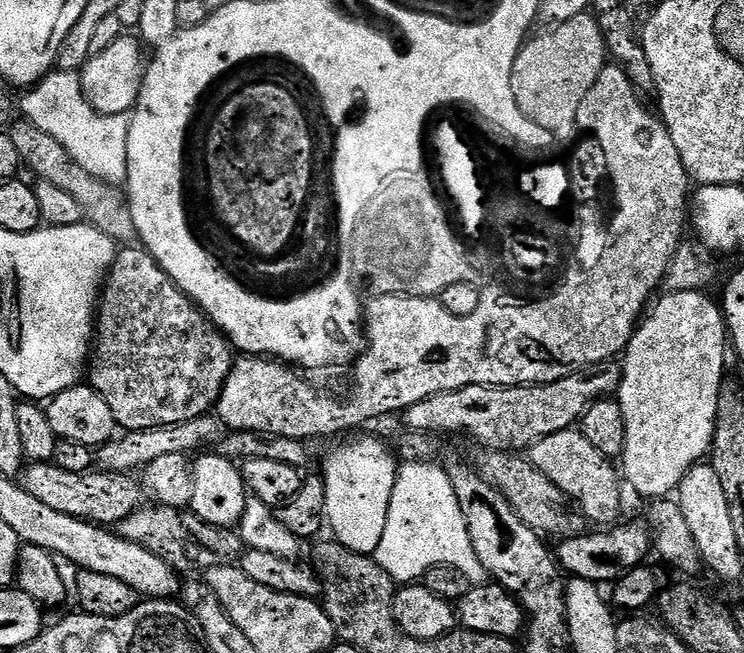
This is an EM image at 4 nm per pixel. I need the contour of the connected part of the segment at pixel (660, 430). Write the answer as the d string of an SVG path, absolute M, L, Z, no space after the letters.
M698 291L661 295L655 301L656 309L654 304L622 353L618 393L626 422L622 476L627 487L629 484L652 502L671 497L684 475L712 450L720 390L726 384L726 325L721 305L704 295L708 294Z

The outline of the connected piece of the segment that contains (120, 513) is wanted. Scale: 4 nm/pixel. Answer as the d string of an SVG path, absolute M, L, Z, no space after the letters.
M32 462L23 469L22 483L26 494L39 498L43 504L62 514L78 516L82 520L101 526L116 526L135 512L142 504L142 488L123 472L93 470L82 474L70 474L51 462Z

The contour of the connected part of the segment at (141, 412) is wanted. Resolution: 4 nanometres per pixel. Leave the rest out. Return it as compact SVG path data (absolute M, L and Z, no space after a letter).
M124 246L117 251L116 261L108 271L98 301L94 347L86 376L91 388L106 398L106 406L110 406L110 414L114 414L121 429L137 432L185 424L199 416L209 415L215 409L224 385L222 378L232 369L234 352L227 339L220 338L215 344L211 331L213 329L206 323L204 313L160 269L160 263L148 251L140 246Z

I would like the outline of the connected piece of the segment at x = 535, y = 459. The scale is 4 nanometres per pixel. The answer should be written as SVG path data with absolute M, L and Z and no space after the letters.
M575 427L562 430L558 434L550 434L546 438L542 438L538 443L532 445L530 449L530 459L532 465L542 474L546 474L546 478L550 478L550 482L554 482L554 486L558 486L558 490L564 493L565 497L573 505L576 504L582 513L585 521L596 523L596 526L612 526L621 519L620 516L620 484L622 488L622 480L618 475L616 468L609 457L598 454L598 450L594 450L594 446L586 438L582 438L582 434Z

